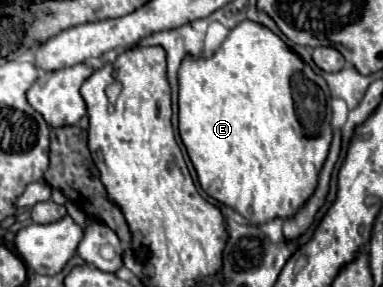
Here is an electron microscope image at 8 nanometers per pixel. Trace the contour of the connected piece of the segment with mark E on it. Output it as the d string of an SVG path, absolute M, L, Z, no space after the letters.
M249 20L239 22L221 48L211 56L211 58L185 58L181 68L179 68L179 134L185 144L185 150L193 162L193 168L197 172L197 180L203 188L203 192L217 202L233 208L239 212L249 224L263 226L271 220L289 220L297 214L297 210L313 196L317 182L319 182L319 172L327 160L331 140L333 140L333 128L331 128L331 116L329 116L329 88L321 76L317 76L277 34L271 30L253 24Z

